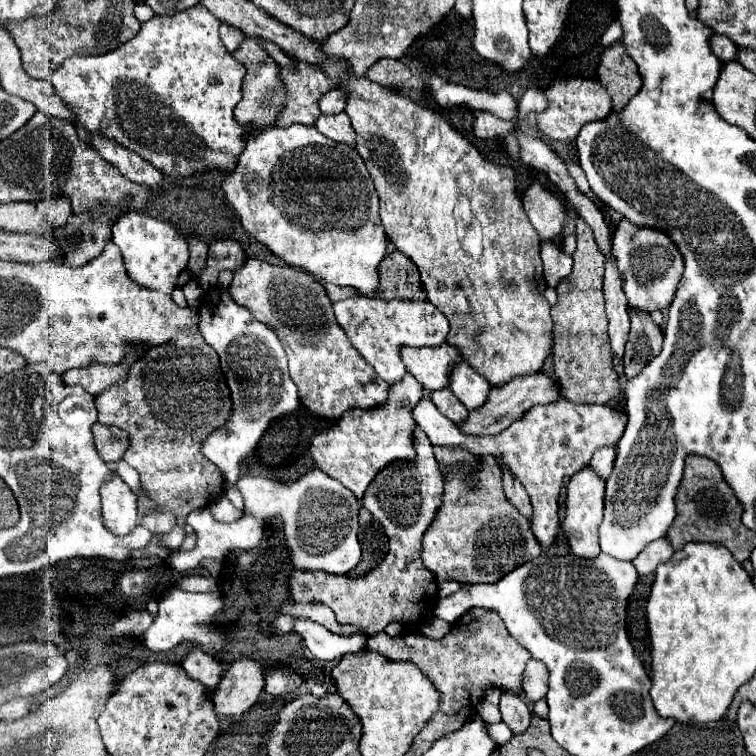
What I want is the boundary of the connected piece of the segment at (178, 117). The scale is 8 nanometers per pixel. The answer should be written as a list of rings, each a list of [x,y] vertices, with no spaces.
[[[197,4],[195,8],[177,12],[173,16],[153,16],[149,22],[141,24],[141,30],[135,38],[131,38],[127,44],[119,46],[113,52],[107,52],[103,56],[75,56],[75,58],[67,58],[51,76],[51,84],[55,88],[55,92],[59,94],[59,98],[67,104],[67,108],[71,108],[73,116],[75,116],[75,126],[83,128],[87,134],[101,134],[107,136],[111,140],[115,140],[117,144],[123,144],[123,148],[143,156],[143,160],[149,160],[157,170],[161,170],[167,176],[193,176],[195,172],[205,172],[205,170],[221,170],[231,174],[235,170],[237,158],[243,152],[245,144],[247,144],[247,136],[245,130],[239,128],[239,124],[233,118],[233,108],[237,106],[237,102],[241,100],[241,82],[245,78],[245,68],[243,64],[237,64],[237,60],[225,50],[221,38],[219,38],[219,26],[221,22],[207,10],[203,8],[203,4]]]

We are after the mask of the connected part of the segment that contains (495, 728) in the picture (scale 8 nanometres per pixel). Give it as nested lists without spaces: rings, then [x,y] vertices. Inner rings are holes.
[[[497,722],[497,724],[489,724],[487,726],[487,730],[491,732],[491,738],[495,740],[495,744],[499,746],[499,744],[505,744],[511,736],[513,736],[513,732],[511,732],[511,728],[505,724],[505,722]]]

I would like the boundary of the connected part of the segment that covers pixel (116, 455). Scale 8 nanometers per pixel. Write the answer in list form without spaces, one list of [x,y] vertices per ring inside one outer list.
[[[95,424],[93,426],[93,434],[95,434],[95,446],[97,446],[101,458],[105,462],[109,462],[109,464],[117,462],[123,456],[123,452],[127,450],[129,436],[121,428]]]

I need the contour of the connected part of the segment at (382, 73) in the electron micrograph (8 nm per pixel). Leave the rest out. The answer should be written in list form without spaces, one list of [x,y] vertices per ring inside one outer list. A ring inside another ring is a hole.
[[[383,58],[383,60],[377,60],[369,70],[367,70],[367,78],[371,82],[377,82],[385,88],[395,88],[399,90],[409,78],[411,78],[411,72],[405,64],[401,64],[399,60],[389,60],[389,58]]]

